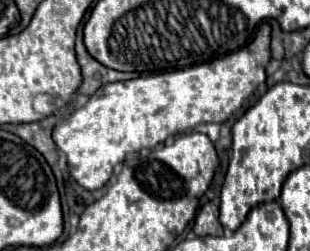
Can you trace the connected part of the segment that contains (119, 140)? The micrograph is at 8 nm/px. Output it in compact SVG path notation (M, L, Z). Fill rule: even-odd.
M262 24L254 40L234 54L184 70L158 72L128 82L104 84L84 106L74 100L76 112L66 122L54 126L52 132L52 140L66 154L70 176L82 188L98 190L110 180L114 166L120 164L126 154L142 148L154 148L168 136L192 130L198 124L226 122L266 80L264 68L270 58L268 48L270 26Z

